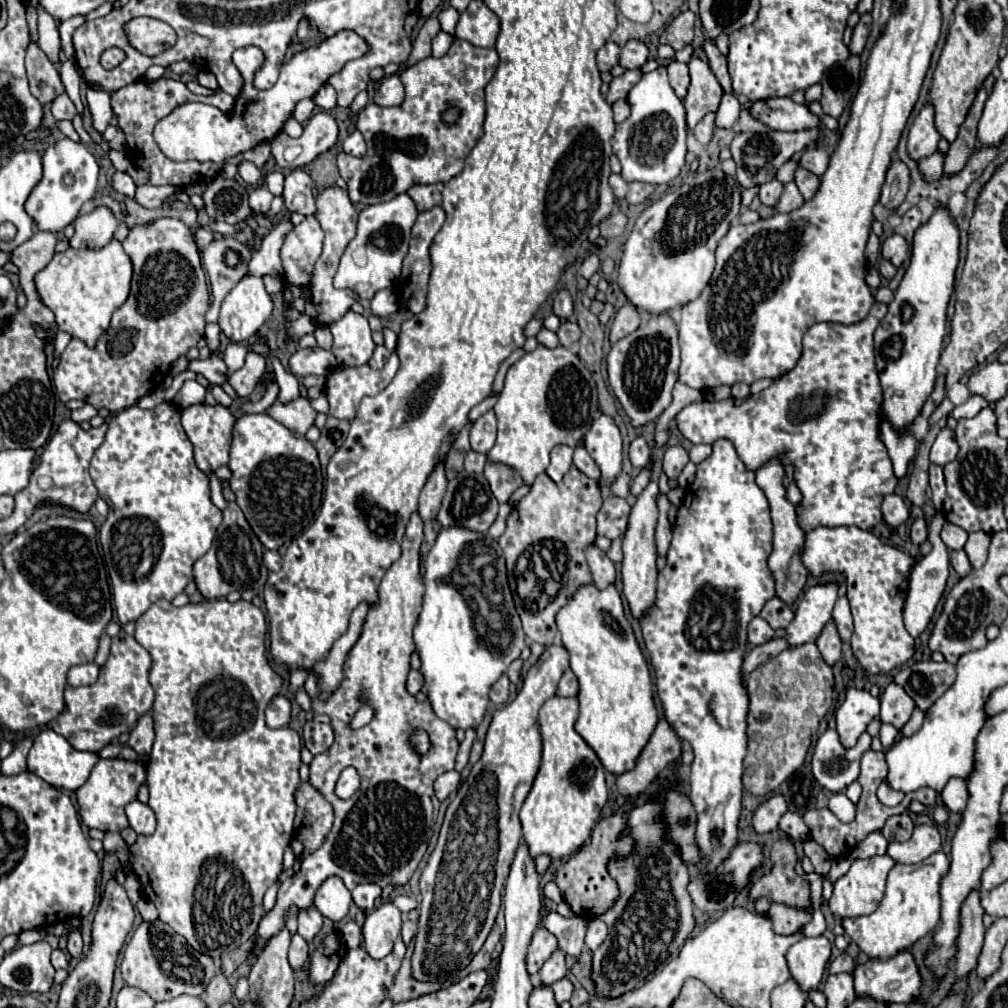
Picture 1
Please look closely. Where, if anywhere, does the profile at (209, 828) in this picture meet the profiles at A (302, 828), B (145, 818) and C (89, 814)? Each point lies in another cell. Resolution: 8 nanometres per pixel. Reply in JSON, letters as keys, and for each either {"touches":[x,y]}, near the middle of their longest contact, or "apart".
{"A":{"touches":[294,813]},"B":{"touches":[155,819]},"C":{"touches":[146,774]}}

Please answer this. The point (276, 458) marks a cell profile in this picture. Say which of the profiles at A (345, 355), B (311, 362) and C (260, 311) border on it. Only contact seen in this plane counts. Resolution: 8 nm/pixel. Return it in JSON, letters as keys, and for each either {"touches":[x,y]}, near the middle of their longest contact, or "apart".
{"A":"apart","B":"apart","C":"apart"}

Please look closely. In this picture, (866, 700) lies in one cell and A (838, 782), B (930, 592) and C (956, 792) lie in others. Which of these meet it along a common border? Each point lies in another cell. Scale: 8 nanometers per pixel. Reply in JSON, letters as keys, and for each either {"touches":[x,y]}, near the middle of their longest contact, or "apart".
{"A":{"touches":[841,743]},"B":"apart","C":"apart"}

